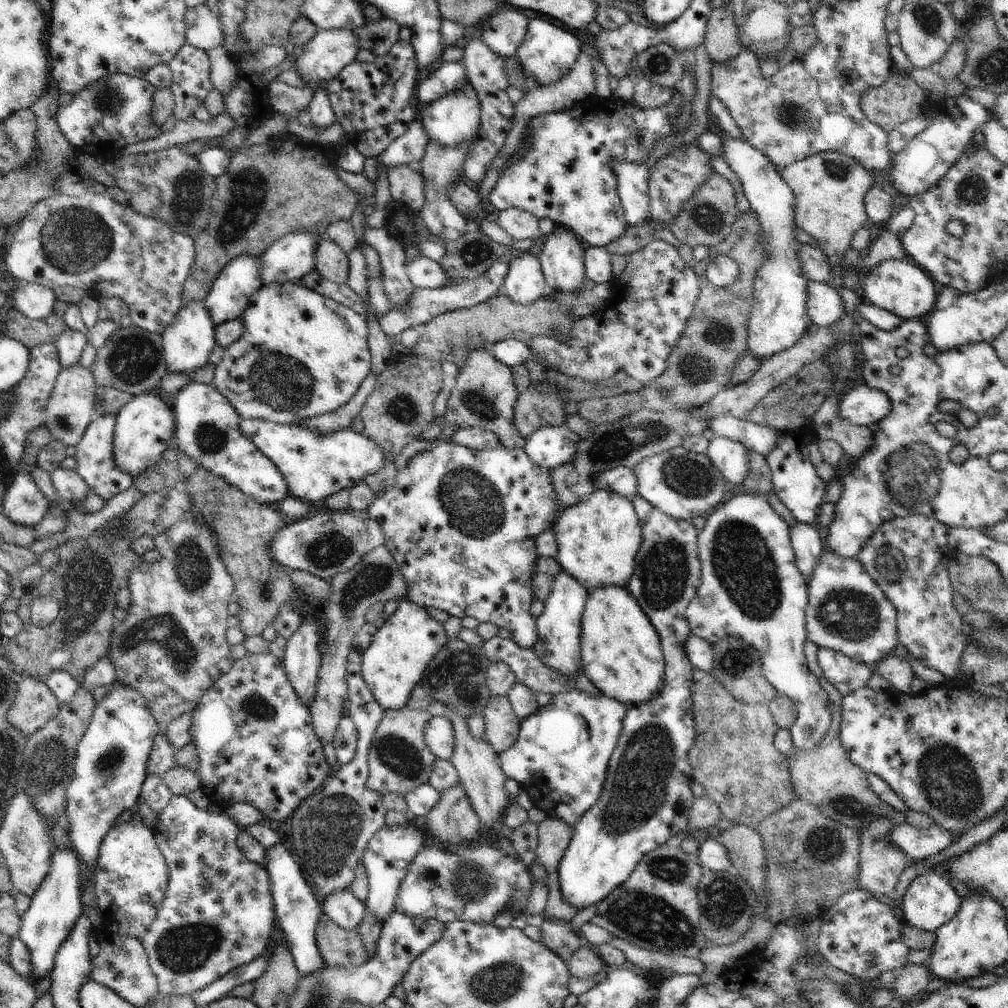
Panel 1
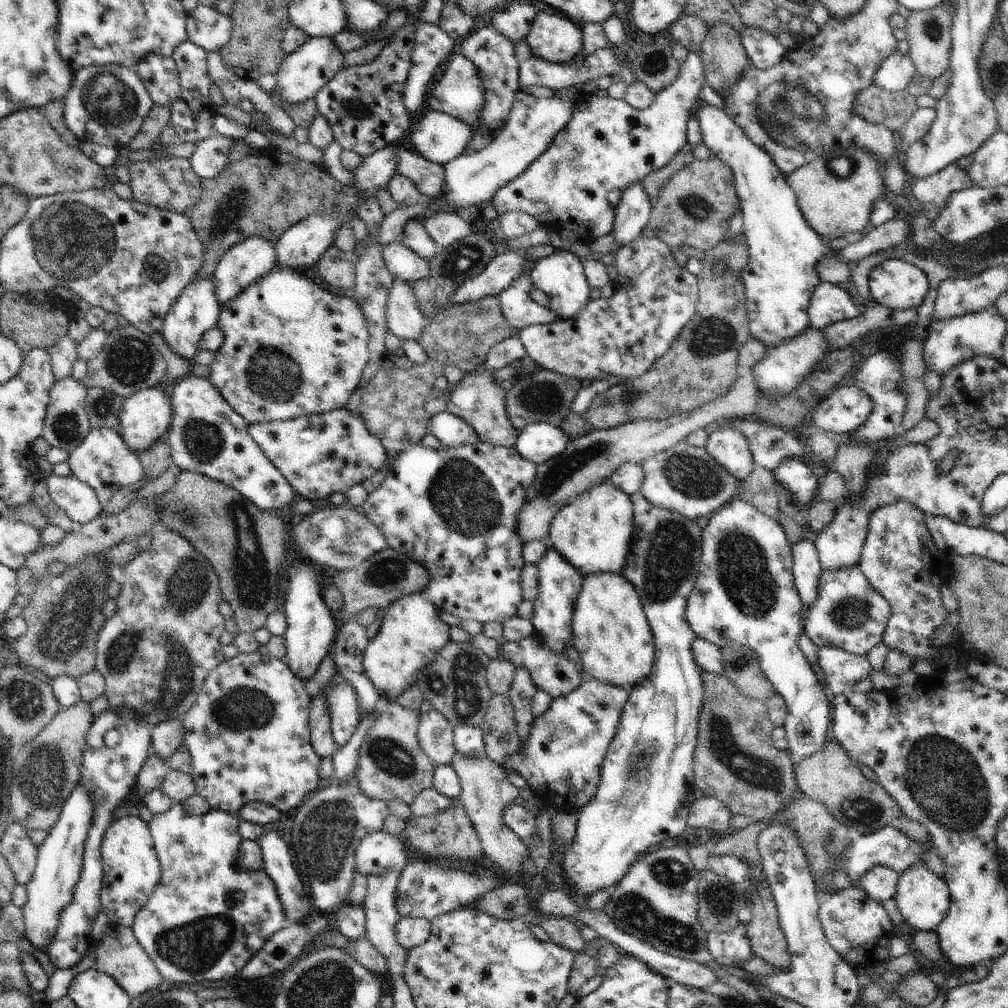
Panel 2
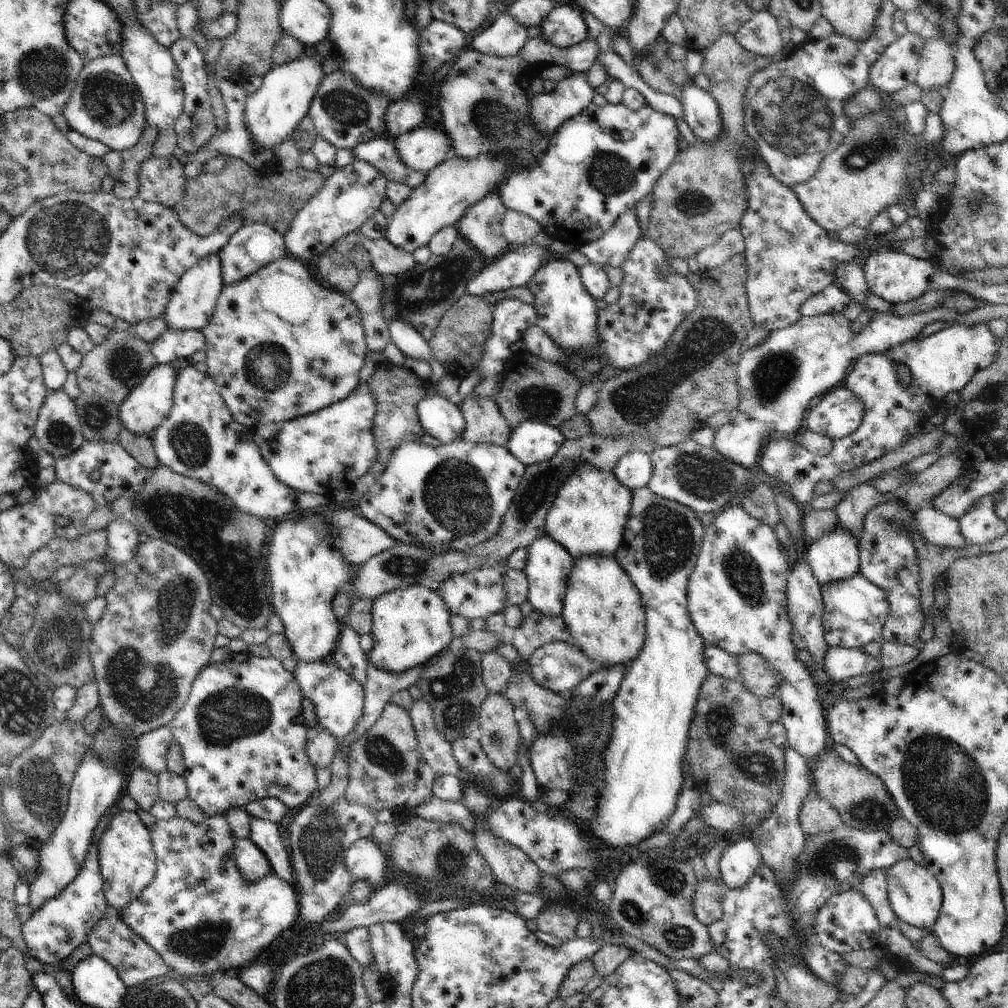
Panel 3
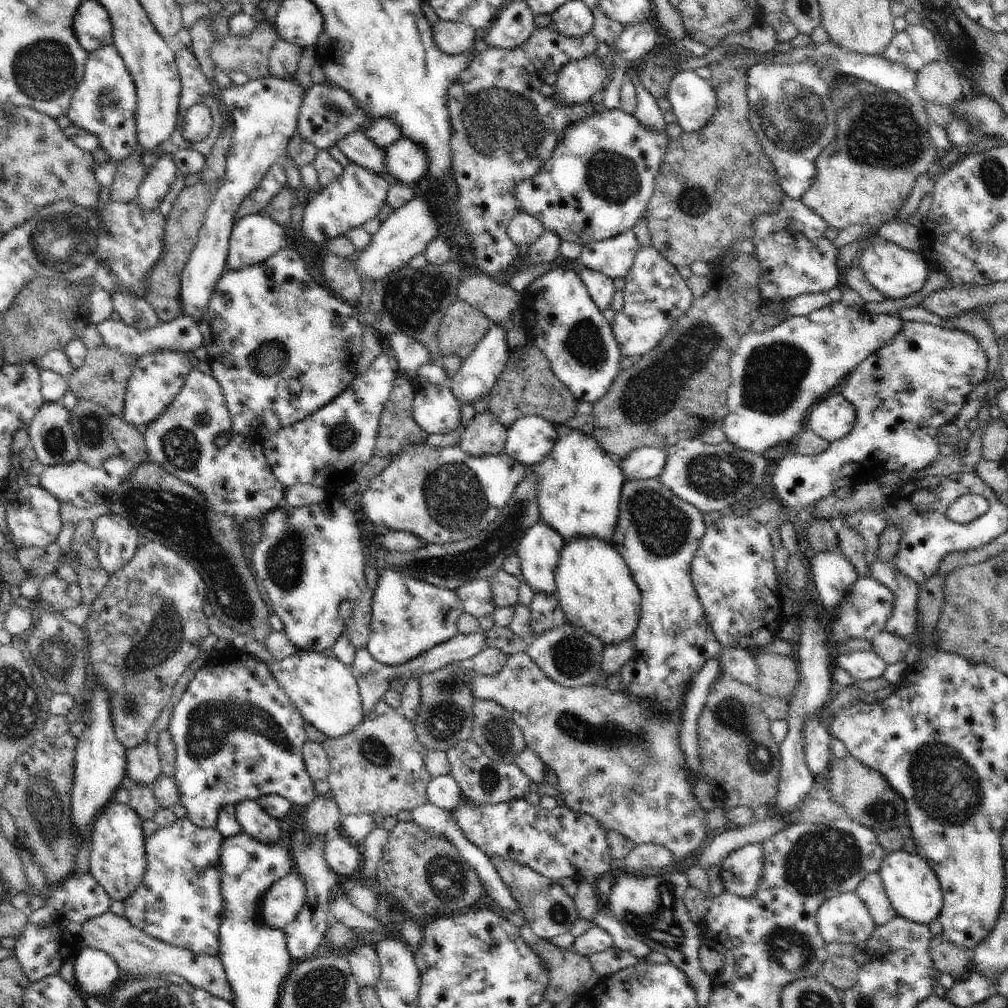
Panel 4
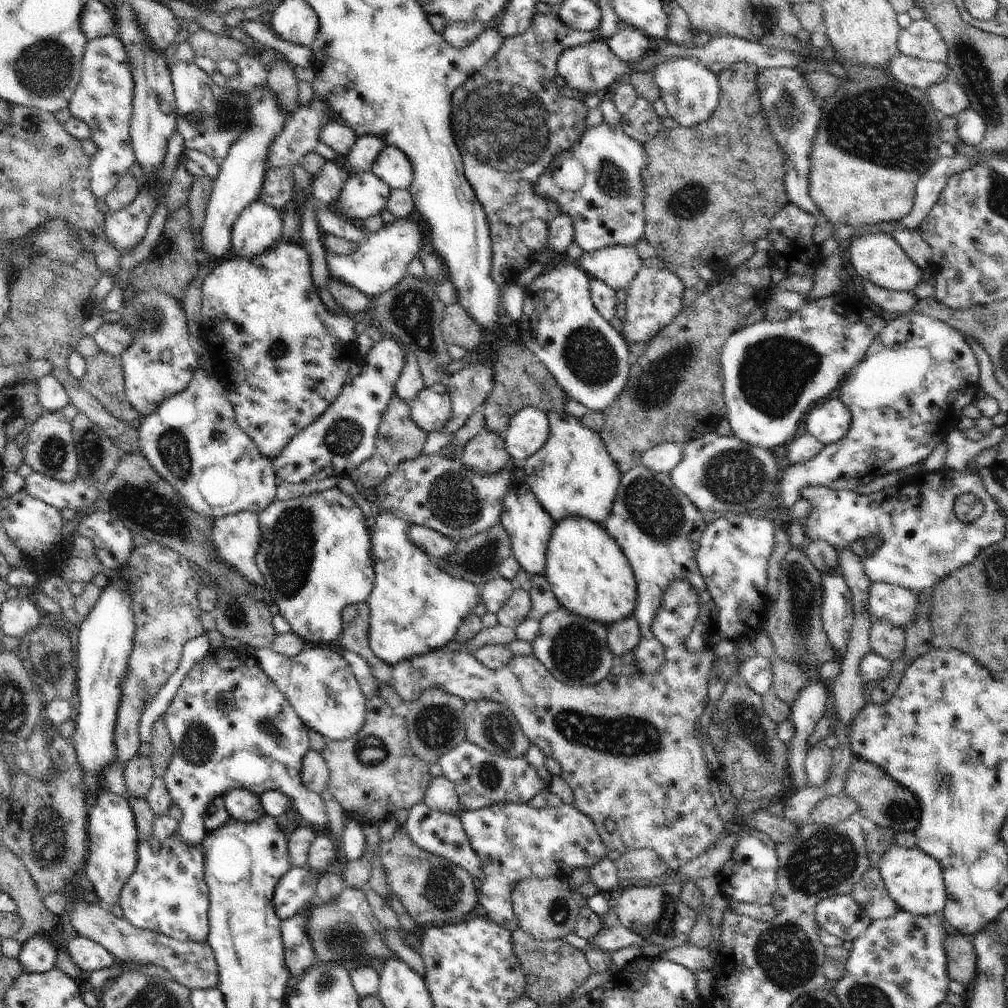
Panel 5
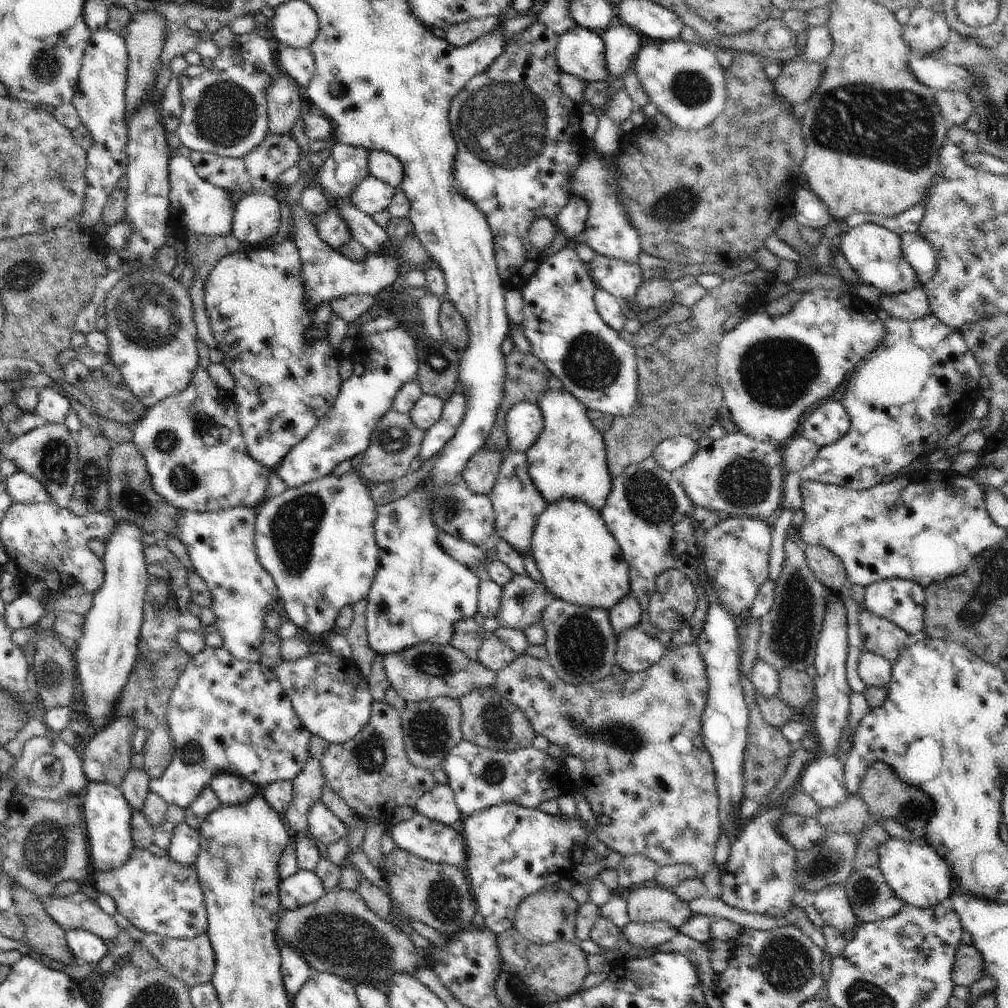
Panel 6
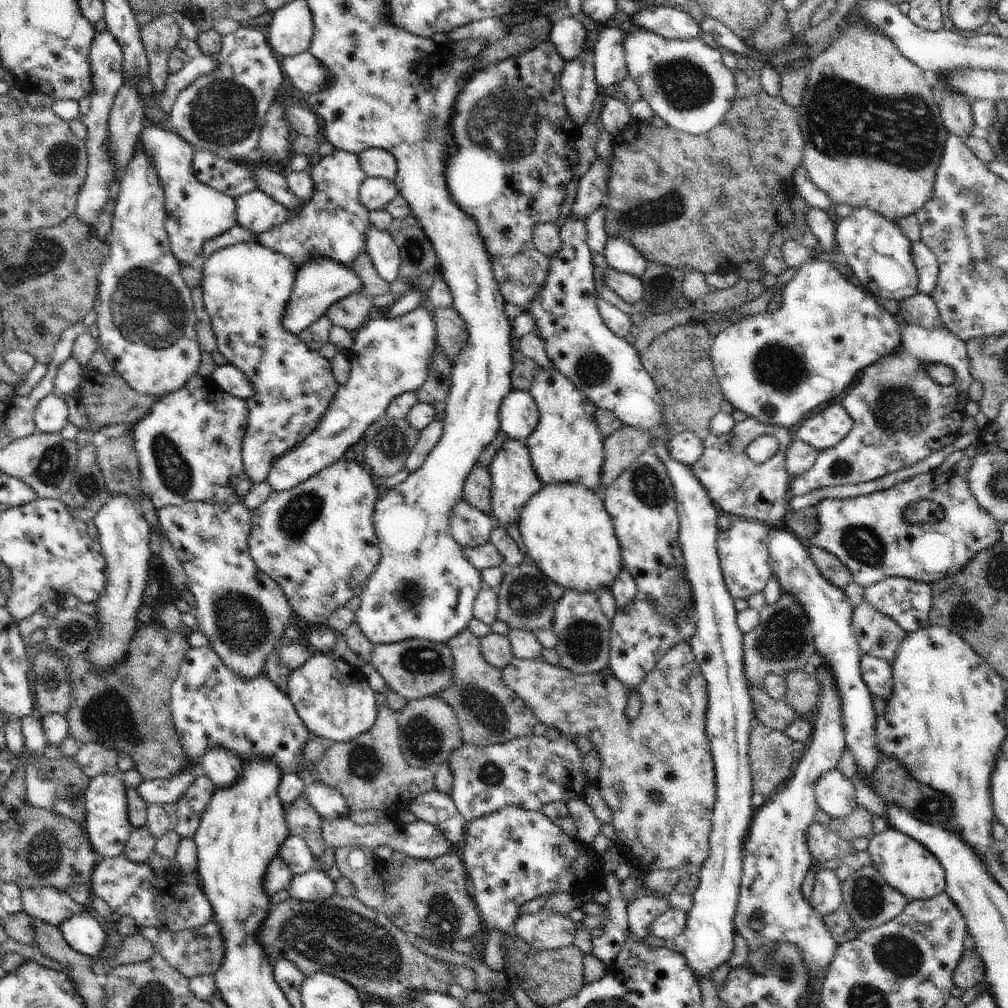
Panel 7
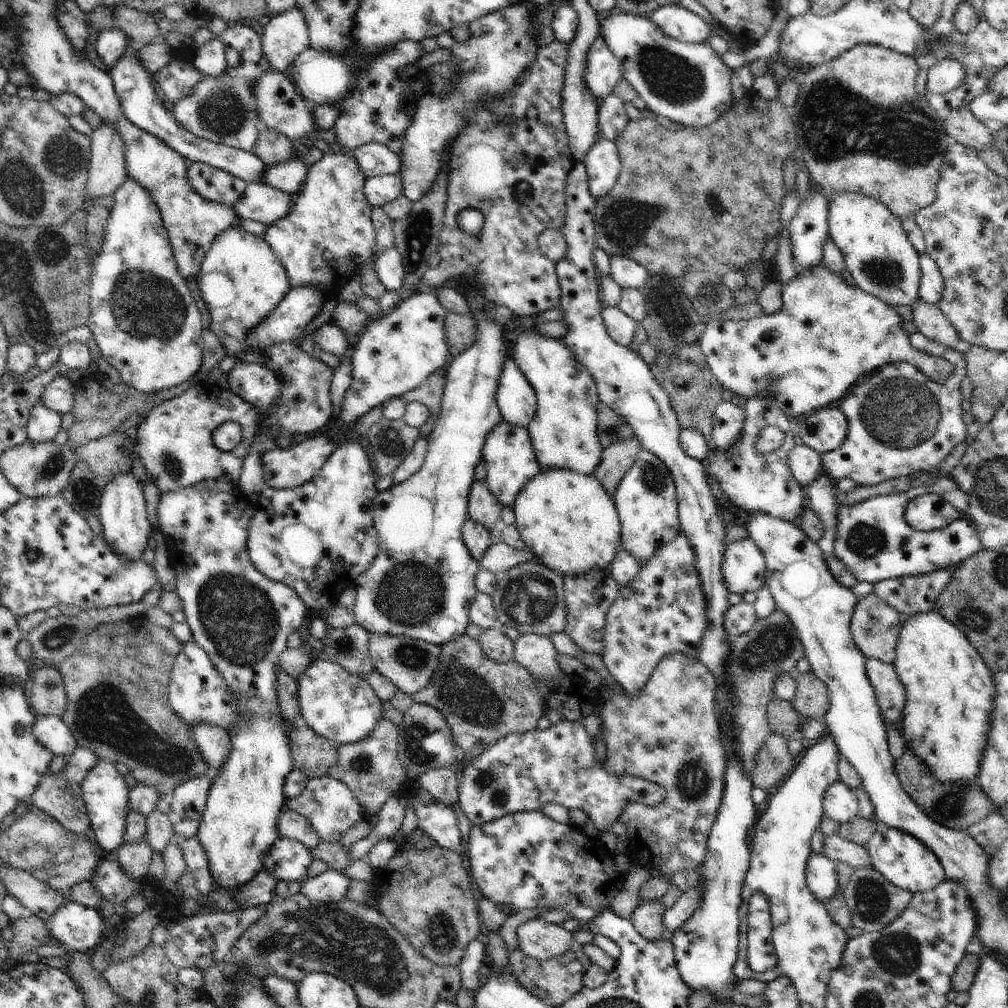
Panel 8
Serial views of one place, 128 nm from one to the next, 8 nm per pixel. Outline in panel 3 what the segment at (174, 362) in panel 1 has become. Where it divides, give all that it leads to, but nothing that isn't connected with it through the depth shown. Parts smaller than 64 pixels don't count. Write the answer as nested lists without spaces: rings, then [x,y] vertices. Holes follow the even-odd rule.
[[[219,252],[216,254],[208,254],[206,258],[198,261],[198,264],[194,264],[176,284],[174,292],[172,293],[171,299],[166,307],[164,313],[164,320],[168,324],[168,328],[172,330],[204,330],[212,315],[216,310],[216,303],[224,282],[222,282],[222,267],[220,264]]]

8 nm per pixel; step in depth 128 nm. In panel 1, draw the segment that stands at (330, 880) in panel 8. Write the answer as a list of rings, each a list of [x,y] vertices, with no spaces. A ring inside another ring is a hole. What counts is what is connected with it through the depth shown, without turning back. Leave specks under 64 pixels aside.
[[[173,795],[172,798],[170,798],[170,802],[168,802],[168,806],[160,812],[160,818],[158,818],[158,822],[156,823],[156,826],[154,826],[154,836],[158,848],[160,849],[160,852],[162,852],[166,864],[168,864],[168,890],[166,891],[166,898],[164,898],[164,902],[162,902],[162,908],[158,910],[156,920],[152,922],[152,926],[148,928],[146,936],[141,940],[141,943],[146,949],[146,954],[148,954],[149,964],[158,979],[160,997],[191,995],[193,992],[202,990],[209,984],[216,982],[231,970],[234,970],[239,966],[246,966],[247,964],[250,964],[250,962],[254,962],[258,956],[262,956],[262,953],[267,950],[270,936],[272,936],[272,930],[277,923],[273,894],[271,891],[271,880],[264,865],[250,862],[245,854],[240,852],[239,846],[236,842],[240,830],[241,828],[238,828],[238,826],[236,826],[236,824],[234,824],[234,822],[232,822],[223,811],[210,813],[209,811],[199,809],[184,795]]]

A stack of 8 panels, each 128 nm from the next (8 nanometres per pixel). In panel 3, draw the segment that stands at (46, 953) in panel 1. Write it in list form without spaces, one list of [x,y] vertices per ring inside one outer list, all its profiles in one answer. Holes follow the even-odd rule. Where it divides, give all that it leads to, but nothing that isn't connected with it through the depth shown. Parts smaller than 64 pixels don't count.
[[[88,747],[70,787],[64,818],[60,826],[52,832],[50,840],[39,850],[36,878],[29,885],[28,905],[32,908],[32,912],[38,912],[40,908],[44,908],[44,904],[48,904],[50,898],[62,894],[62,890],[66,890],[66,886],[76,878],[77,874],[80,874],[92,843],[94,828],[105,813],[116,808],[126,779],[127,773],[120,772],[114,766],[106,766],[102,758],[98,758],[98,754]]]

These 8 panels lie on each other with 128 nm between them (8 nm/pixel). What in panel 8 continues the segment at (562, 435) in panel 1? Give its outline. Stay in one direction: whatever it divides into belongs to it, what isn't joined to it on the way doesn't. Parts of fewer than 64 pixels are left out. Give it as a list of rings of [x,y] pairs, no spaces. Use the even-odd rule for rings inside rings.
[[[512,357],[504,362],[496,402],[504,422],[529,428],[536,414],[536,393]]]

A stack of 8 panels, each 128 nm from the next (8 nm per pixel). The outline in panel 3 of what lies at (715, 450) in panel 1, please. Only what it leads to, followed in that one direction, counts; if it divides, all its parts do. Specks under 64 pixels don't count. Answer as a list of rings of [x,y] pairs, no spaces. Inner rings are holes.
[[[952,290],[952,296],[948,296],[940,306],[936,306],[934,310],[920,313],[917,315],[890,316],[890,313],[875,314],[872,320],[866,325],[866,328],[858,334],[852,332],[850,322],[846,320],[844,313],[842,314],[821,314],[820,316],[802,317],[796,324],[792,324],[790,328],[784,330],[774,330],[769,333],[768,340],[756,348],[744,350],[741,352],[740,362],[738,362],[738,370],[736,376],[738,378],[738,396],[740,398],[739,406],[733,413],[733,419],[730,423],[723,425],[714,434],[714,444],[712,448],[718,450],[724,458],[734,460],[736,464],[751,468],[758,464],[760,450],[770,438],[784,438],[794,436],[796,430],[804,425],[804,417],[808,411],[808,402],[814,396],[826,394],[832,388],[840,386],[847,376],[852,364],[866,353],[882,354],[894,346],[899,346],[903,342],[915,340],[923,328],[934,322],[954,322],[958,316],[968,314],[976,308],[988,306],[988,302],[973,298],[967,292],[958,292]]]

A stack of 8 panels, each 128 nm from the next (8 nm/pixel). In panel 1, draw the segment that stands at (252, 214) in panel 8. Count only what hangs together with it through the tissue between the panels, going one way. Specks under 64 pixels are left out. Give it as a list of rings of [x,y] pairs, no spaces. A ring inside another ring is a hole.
[[[244,254],[244,256],[240,256],[240,258],[232,260],[232,262],[228,262],[224,266],[224,270],[218,274],[218,278],[214,280],[214,284],[204,302],[215,326],[240,318],[242,312],[246,308],[250,308],[251,303],[255,299],[254,295],[262,286],[258,266],[258,258],[254,258],[250,254]]]

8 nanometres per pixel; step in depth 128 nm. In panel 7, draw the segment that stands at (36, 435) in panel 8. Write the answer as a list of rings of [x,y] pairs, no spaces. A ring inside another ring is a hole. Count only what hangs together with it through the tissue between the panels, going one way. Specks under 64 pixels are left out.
[[[50,392],[38,402],[34,411],[35,432],[61,432],[68,421],[68,405],[62,397]]]

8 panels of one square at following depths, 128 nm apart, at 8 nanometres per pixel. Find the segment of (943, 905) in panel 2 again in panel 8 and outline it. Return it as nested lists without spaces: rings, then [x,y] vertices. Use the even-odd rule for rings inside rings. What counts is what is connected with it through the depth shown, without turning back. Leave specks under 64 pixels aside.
[[[881,828],[866,844],[870,855],[870,862],[886,880],[894,886],[910,890],[910,892],[930,892],[940,886],[945,879],[945,870],[940,859],[917,838],[897,828]]]

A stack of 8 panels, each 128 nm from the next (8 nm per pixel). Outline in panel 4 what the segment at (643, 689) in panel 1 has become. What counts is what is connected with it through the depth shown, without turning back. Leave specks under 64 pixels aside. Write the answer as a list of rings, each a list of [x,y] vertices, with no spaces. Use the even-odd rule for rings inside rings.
[[[584,536],[565,542],[556,568],[556,586],[560,608],[568,624],[572,624],[574,628],[582,628],[588,634],[594,634],[596,638],[602,640],[604,646],[620,644],[635,636],[641,613],[641,592],[634,582],[628,564],[611,544],[606,544],[600,538],[584,538]]]

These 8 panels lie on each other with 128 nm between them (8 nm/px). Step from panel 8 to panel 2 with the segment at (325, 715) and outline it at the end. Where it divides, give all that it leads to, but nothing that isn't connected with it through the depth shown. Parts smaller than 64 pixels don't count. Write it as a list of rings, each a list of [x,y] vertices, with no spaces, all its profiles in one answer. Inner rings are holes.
[[[337,677],[324,688],[328,694],[330,704],[330,718],[332,736],[338,750],[350,742],[354,732],[358,728],[360,716],[358,716],[358,698],[354,688]]]

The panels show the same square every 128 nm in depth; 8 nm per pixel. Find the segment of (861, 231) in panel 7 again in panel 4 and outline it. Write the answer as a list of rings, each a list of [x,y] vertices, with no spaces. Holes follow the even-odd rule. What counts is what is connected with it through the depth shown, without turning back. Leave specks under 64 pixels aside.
[[[892,241],[875,243],[859,252],[856,260],[866,280],[886,298],[904,299],[920,291],[928,280],[928,266],[921,252],[906,250]]]

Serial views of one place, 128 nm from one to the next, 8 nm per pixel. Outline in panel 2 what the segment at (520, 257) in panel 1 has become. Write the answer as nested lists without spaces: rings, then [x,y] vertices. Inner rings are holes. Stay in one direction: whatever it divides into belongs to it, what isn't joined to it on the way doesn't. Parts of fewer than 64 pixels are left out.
[[[522,274],[499,294],[498,300],[502,304],[502,316],[516,330],[530,325],[560,322],[560,316],[554,310],[544,308],[530,298],[532,288],[534,284],[532,284],[530,274]]]

